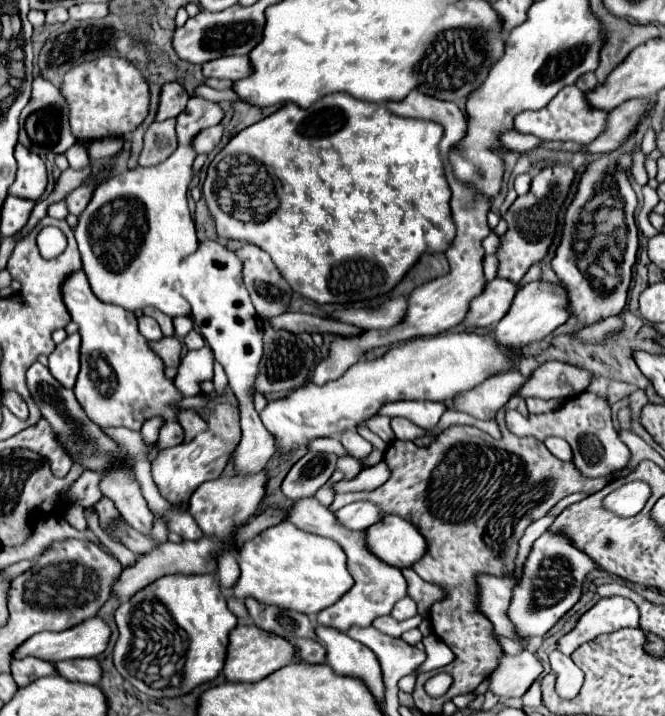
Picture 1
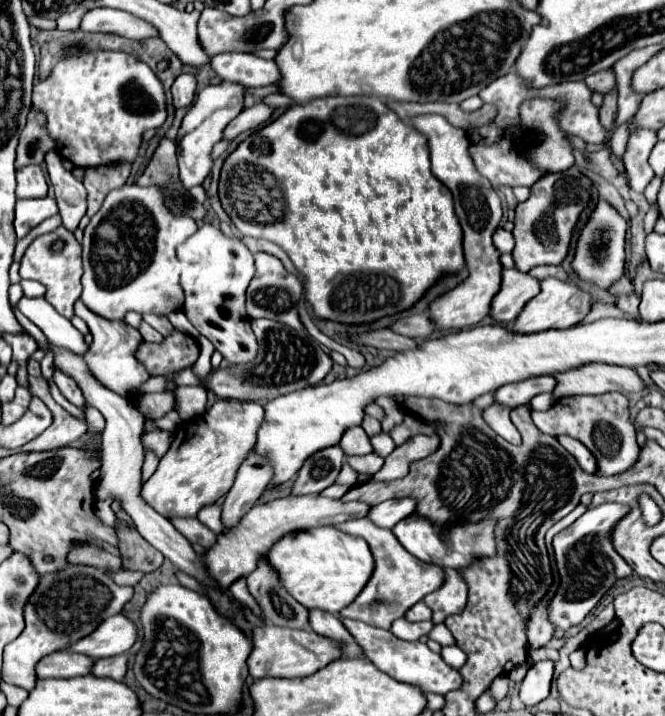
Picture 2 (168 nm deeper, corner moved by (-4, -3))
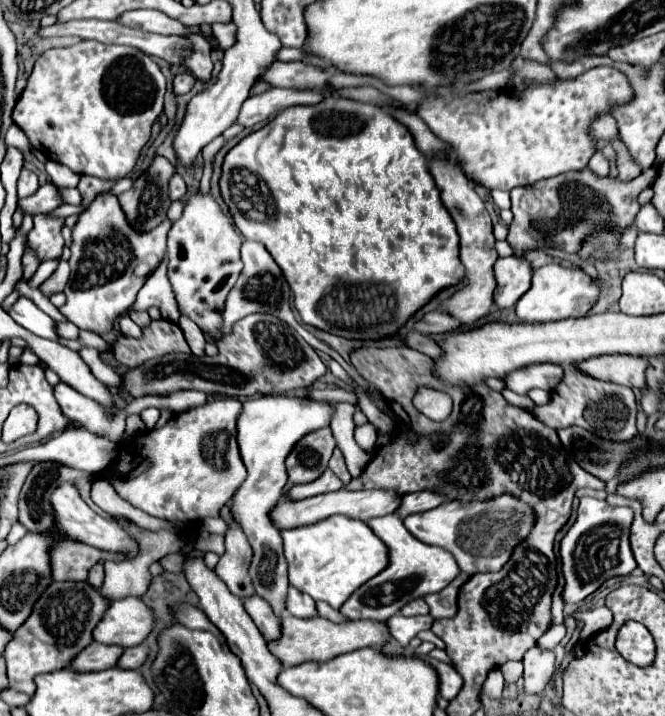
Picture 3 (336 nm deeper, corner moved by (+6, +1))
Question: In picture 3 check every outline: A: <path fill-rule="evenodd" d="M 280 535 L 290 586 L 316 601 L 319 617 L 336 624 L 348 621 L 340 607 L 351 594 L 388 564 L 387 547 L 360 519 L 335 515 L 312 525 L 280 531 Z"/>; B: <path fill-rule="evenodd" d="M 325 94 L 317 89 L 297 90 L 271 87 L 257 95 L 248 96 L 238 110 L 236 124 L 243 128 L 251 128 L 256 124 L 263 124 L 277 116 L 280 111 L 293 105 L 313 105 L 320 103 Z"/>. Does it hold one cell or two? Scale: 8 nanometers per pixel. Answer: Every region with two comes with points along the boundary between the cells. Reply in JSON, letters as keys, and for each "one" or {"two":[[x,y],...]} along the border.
{"A":{"two":[[316,602],[324,601],[339,610]]},"B":"one"}

